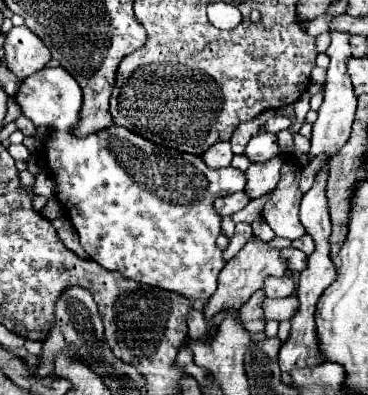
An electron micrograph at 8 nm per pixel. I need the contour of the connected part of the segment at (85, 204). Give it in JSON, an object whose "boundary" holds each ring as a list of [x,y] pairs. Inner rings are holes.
{"boundary":[[[46,67],[34,75],[30,75],[28,79],[22,81],[18,93],[16,93],[16,103],[22,107],[22,113],[36,125],[44,125],[48,127],[48,139],[44,143],[44,163],[48,163],[48,169],[56,181],[56,197],[58,201],[66,207],[66,209],[76,209],[76,219],[70,219],[72,225],[76,227],[78,231],[78,237],[80,237],[80,245],[82,249],[90,255],[92,261],[96,261],[98,265],[102,265],[104,269],[108,271],[118,271],[122,273],[124,277],[128,279],[134,279],[138,283],[146,283],[146,285],[152,285],[152,287],[158,287],[158,289],[166,289],[166,291],[172,291],[172,293],[178,293],[178,295],[184,295],[186,299],[204,299],[208,301],[210,295],[216,291],[218,287],[218,273],[222,271],[222,267],[226,265],[224,257],[222,257],[222,251],[216,247],[216,237],[220,235],[220,221],[222,217],[214,211],[212,207],[212,201],[220,195],[228,195],[228,193],[236,193],[236,191],[242,191],[244,185],[246,185],[246,177],[244,177],[244,171],[238,171],[234,167],[226,167],[226,169],[210,169],[200,157],[196,155],[190,155],[190,153],[180,153],[180,151],[172,151],[172,149],[166,149],[166,147],[158,147],[154,143],[150,143],[148,139],[142,139],[138,135],[134,135],[132,131],[124,129],[124,127],[116,127],[116,125],[110,125],[108,129],[100,131],[100,133],[92,133],[88,137],[74,137],[72,135],[72,127],[78,123],[78,115],[80,115],[80,107],[82,107],[82,89],[80,85],[76,83],[76,79],[64,69],[64,67]]]}

